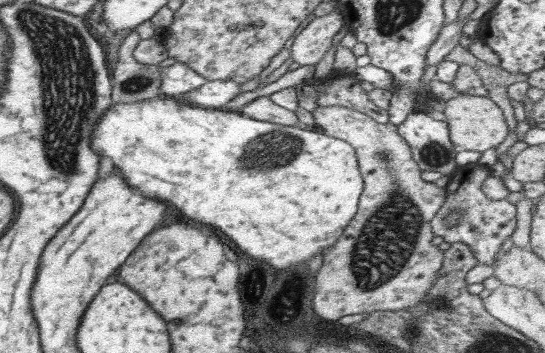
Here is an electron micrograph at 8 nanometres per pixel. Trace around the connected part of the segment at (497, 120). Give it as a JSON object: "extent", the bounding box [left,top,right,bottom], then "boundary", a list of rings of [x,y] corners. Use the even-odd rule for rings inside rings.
{"extent":[440,93,509,153],"boundary":[[[464,93],[451,99],[447,98],[440,118],[448,123],[449,139],[457,149],[461,150],[483,153],[485,150],[502,144],[509,133],[508,123],[504,121],[503,110],[489,96]]]}

